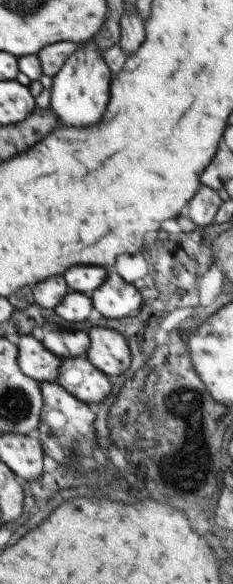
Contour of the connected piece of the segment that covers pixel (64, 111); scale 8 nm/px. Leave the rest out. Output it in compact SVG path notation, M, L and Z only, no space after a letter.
M93 41L83 43L85 49L72 53L71 57L64 61L59 73L52 77L50 108L55 112L61 127L87 127L99 123L110 98L113 73L102 56L103 52L93 47L87 49L87 45L93 45Z

